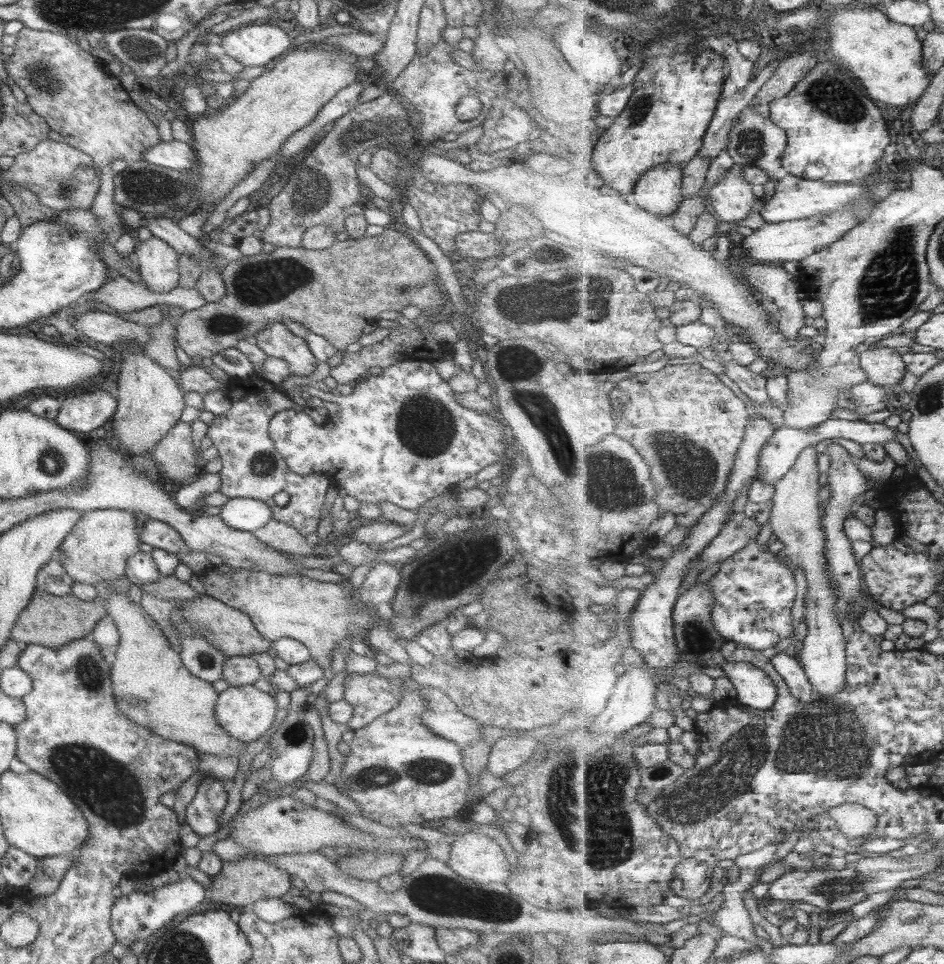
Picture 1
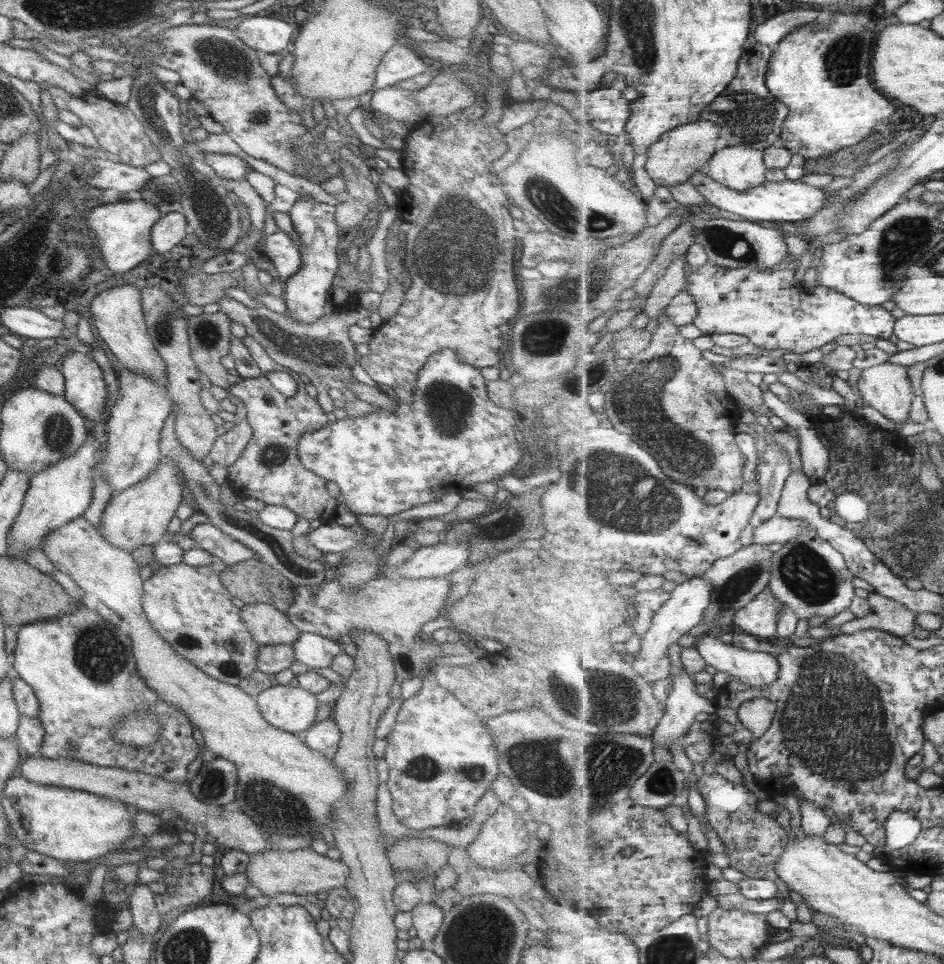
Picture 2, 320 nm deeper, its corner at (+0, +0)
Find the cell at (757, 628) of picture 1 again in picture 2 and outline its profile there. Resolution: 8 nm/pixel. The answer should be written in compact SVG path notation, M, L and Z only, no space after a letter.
M768 586L762 595L735 613L733 628L735 631L777 641L779 607L783 608L784 602L775 598Z

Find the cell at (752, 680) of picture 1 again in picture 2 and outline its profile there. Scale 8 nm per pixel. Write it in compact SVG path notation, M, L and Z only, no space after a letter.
M719 634L699 637L695 645L708 665L729 674L729 678L741 679L753 688L761 688L775 682L781 665L778 658L765 652L741 650L732 643L725 644Z

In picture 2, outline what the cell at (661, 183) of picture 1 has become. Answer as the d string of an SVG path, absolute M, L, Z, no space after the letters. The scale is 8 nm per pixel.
M701 118L697 122L678 126L647 147L645 170L657 186L668 188L674 184L686 183L696 172L706 169L708 162L716 153L715 146L719 136L721 125L714 120Z

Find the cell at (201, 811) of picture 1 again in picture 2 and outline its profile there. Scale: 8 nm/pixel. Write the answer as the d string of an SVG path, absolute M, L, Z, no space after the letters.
M223 758L202 764L195 778L187 783L191 796L205 805L215 807L231 807L234 801L236 786L235 764Z

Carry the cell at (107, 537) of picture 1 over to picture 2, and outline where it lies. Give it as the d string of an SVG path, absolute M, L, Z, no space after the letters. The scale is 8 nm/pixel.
M161 458L157 466L145 478L128 486L125 490L120 490L113 494L103 509L102 519L100 526L97 526L97 530L105 539L105 542L109 542L117 550L131 552L133 548L139 548L139 546L152 546L165 534L168 522L174 517L174 512L182 503L183 482L179 469L169 459Z

